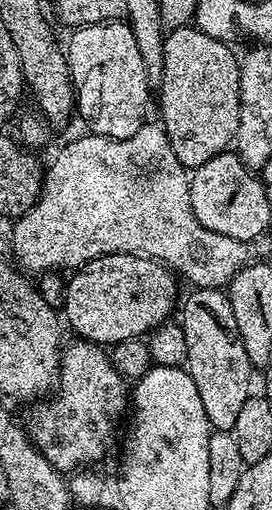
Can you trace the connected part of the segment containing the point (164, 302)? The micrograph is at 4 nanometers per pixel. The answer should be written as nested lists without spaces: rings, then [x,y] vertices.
[[[103,255],[97,259],[91,259],[79,269],[73,270],[71,275],[72,280],[69,278],[64,288],[64,306],[62,308],[62,315],[66,320],[67,326],[69,323],[69,325],[80,334],[77,336],[79,336],[81,340],[101,345],[111,345],[118,341],[139,339],[147,336],[153,329],[155,329],[155,327],[159,327],[161,323],[169,322],[171,315],[168,314],[171,313],[172,306],[176,303],[176,282],[178,282],[178,279],[177,276],[158,259],[150,259],[147,255]]]

